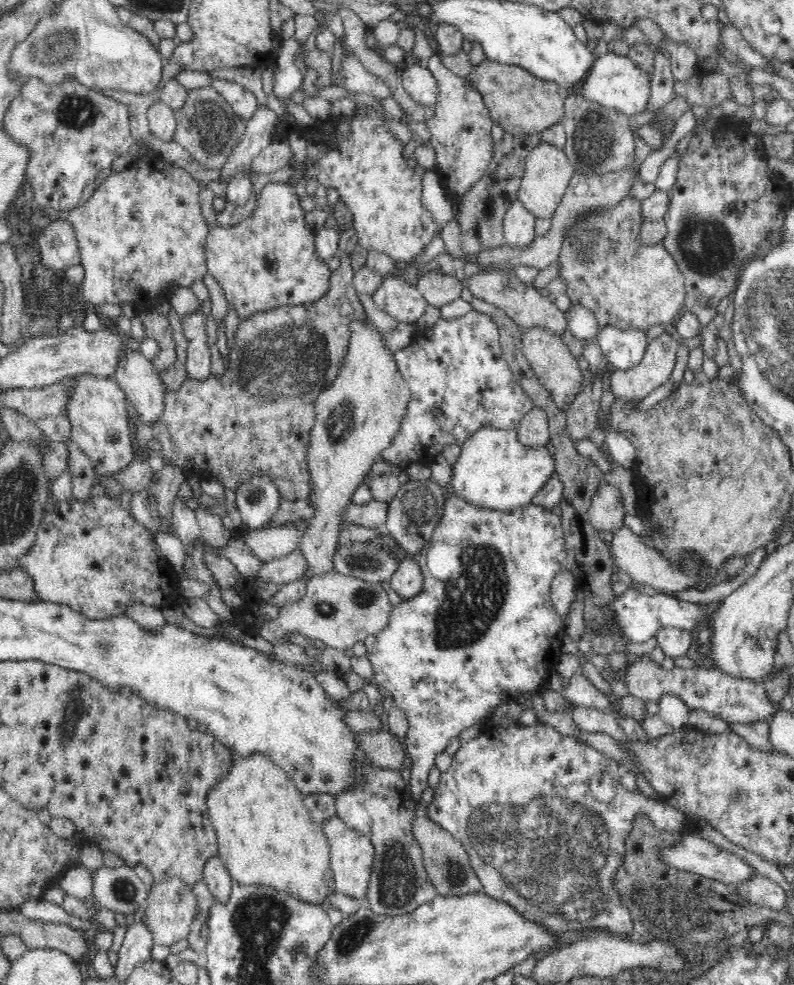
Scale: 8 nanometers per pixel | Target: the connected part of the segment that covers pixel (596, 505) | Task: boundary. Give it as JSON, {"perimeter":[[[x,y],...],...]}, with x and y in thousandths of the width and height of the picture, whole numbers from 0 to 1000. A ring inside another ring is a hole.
{"perimeter":[[[768,489],[763,490],[763,493],[756,495],[756,506],[744,506],[739,522],[744,533],[762,543],[764,539],[775,540],[788,534],[788,520],[781,496],[777,493],[768,493]]]}

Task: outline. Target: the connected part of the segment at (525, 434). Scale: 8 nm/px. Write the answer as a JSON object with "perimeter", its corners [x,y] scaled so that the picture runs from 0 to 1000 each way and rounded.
{"perimeter":[[[674,413],[668,415],[655,427],[651,435],[651,446],[665,455],[690,453],[694,447],[688,417]]]}

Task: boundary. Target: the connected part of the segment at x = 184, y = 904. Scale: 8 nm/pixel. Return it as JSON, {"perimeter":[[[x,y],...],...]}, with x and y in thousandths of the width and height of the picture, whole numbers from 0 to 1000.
{"perimeter":[[[212,892],[207,896],[195,895],[184,914],[181,925],[183,937],[191,947],[193,958],[214,961],[234,952],[239,946],[239,938],[247,930],[247,924],[249,920],[244,907],[229,892]]]}

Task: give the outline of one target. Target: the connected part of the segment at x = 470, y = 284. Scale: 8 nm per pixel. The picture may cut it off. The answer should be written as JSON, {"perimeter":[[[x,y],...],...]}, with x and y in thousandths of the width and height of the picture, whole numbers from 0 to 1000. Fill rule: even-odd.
{"perimeter":[[[640,273],[605,276],[597,278],[582,286],[583,297],[589,296],[592,301],[599,302],[617,310],[625,310],[635,316],[642,324],[657,334],[681,332],[695,336],[703,342],[714,334],[714,319],[707,317],[703,312],[673,293],[671,289],[665,290],[656,286],[650,276]]]}

